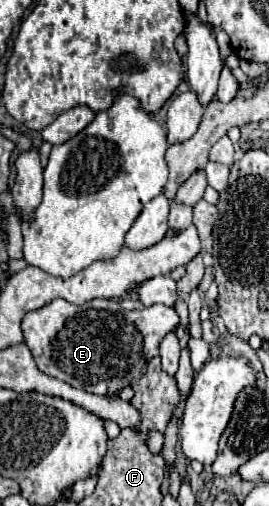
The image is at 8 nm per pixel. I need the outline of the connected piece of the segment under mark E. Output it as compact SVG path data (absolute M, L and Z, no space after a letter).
M55 299L45 307L27 313L21 321L25 345L31 349L39 371L93 395L115 395L119 389L135 383L145 373L145 367L149 363L145 359L153 359L157 355L161 339L177 327L179 315L173 307L151 305L143 311L125 311L115 299L91 299L83 305L73 305L65 299Z

